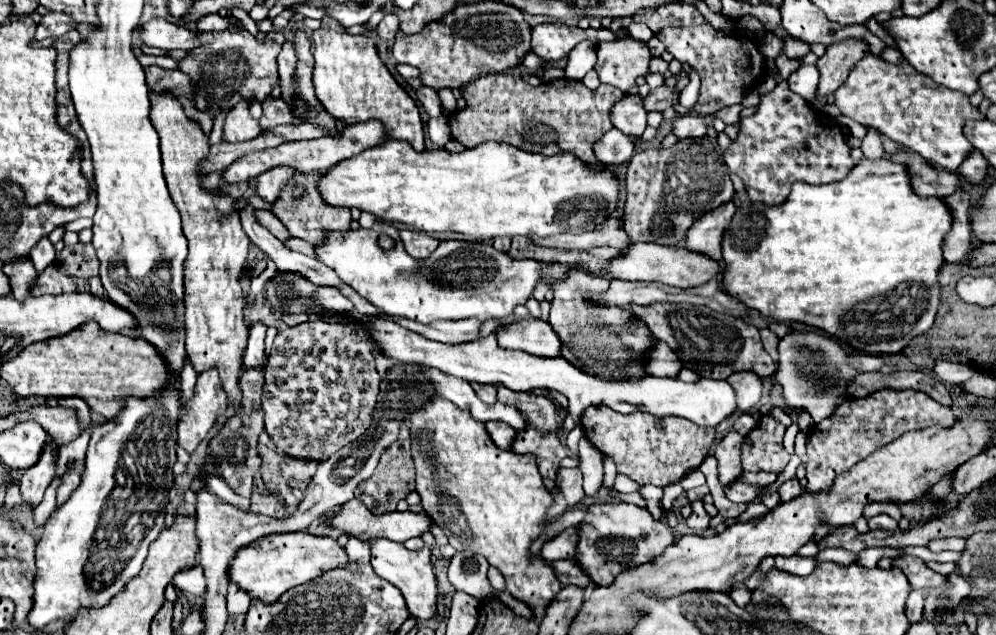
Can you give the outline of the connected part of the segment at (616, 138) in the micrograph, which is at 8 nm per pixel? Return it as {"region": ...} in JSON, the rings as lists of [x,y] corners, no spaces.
{"region":[[[612,128],[610,132],[606,132],[594,144],[594,154],[606,166],[624,164],[634,155],[634,144],[628,136],[622,134],[622,132],[618,132],[616,128]]]}

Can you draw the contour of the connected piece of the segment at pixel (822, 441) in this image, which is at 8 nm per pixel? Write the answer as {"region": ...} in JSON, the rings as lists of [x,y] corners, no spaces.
{"region":[[[878,390],[864,398],[848,398],[842,402],[836,412],[816,424],[810,430],[808,440],[808,462],[806,462],[806,490],[808,492],[828,492],[834,484],[834,478],[846,470],[850,470],[864,456],[874,450],[890,444],[900,438],[908,430],[920,430],[928,426],[950,428],[956,416],[950,408],[938,404],[928,394],[918,390]]]}

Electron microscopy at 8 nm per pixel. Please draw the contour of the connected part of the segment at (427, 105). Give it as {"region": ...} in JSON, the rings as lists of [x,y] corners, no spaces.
{"region":[[[422,86],[422,88],[416,90],[416,98],[418,98],[418,102],[422,104],[422,108],[424,108],[430,116],[442,116],[442,114],[444,114],[444,112],[442,112],[442,106],[438,104],[438,94],[436,94],[436,90],[432,90],[432,88],[428,88],[428,86]]]}

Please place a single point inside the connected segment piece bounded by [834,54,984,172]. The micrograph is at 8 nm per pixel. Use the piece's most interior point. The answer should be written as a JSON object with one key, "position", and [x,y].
{"position":[911,109]}

